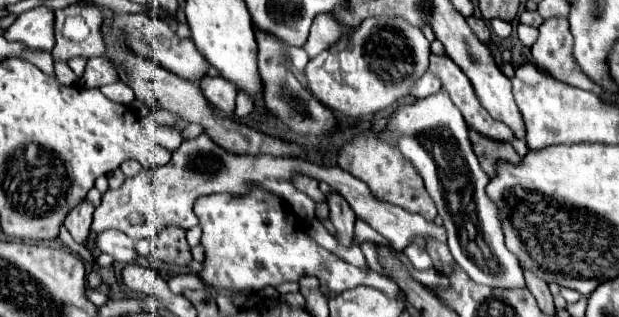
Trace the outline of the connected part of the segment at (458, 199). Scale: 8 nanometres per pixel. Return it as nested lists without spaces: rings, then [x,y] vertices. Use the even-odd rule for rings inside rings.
[[[441,89],[437,95],[399,105],[387,127],[377,137],[385,143],[393,143],[417,167],[417,171],[421,171],[425,187],[437,205],[439,217],[443,219],[447,245],[459,267],[479,285],[525,289],[527,283],[517,257],[505,247],[497,207],[493,207],[485,195],[489,177],[471,149],[467,123],[459,109],[451,103],[449,93]]]

